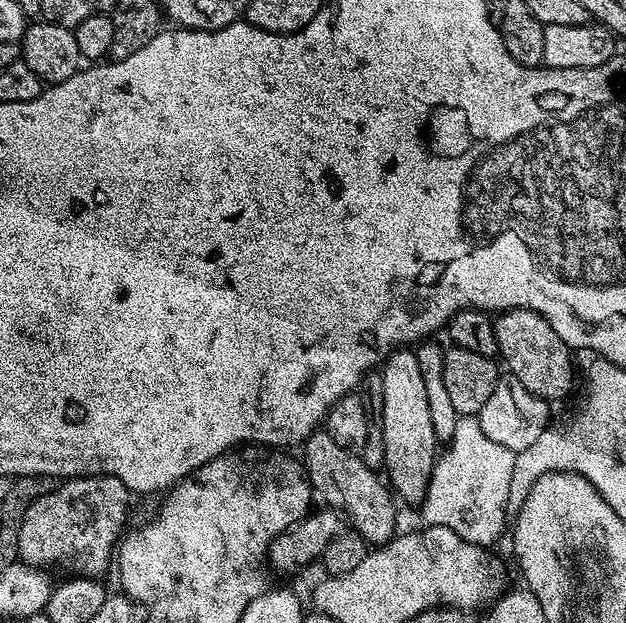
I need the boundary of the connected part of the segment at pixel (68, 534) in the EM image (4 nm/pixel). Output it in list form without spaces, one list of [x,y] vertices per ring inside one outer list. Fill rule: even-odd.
[[[91,474],[90,476],[86,476],[85,478],[70,478],[64,481],[61,481],[54,492],[50,492],[46,496],[42,496],[38,500],[34,500],[34,504],[30,504],[30,508],[26,508],[26,516],[22,516],[22,528],[18,532],[18,558],[21,562],[28,563],[29,566],[39,567],[41,564],[48,564],[44,562],[73,562],[74,565],[77,566],[79,573],[84,576],[104,576],[100,574],[104,574],[108,570],[108,561],[113,561],[114,551],[117,549],[118,541],[121,539],[121,536],[125,533],[124,530],[124,521],[128,518],[128,498],[130,499],[130,491],[126,488],[126,484],[122,484],[122,480],[118,480],[114,476],[106,476],[105,474]]]

